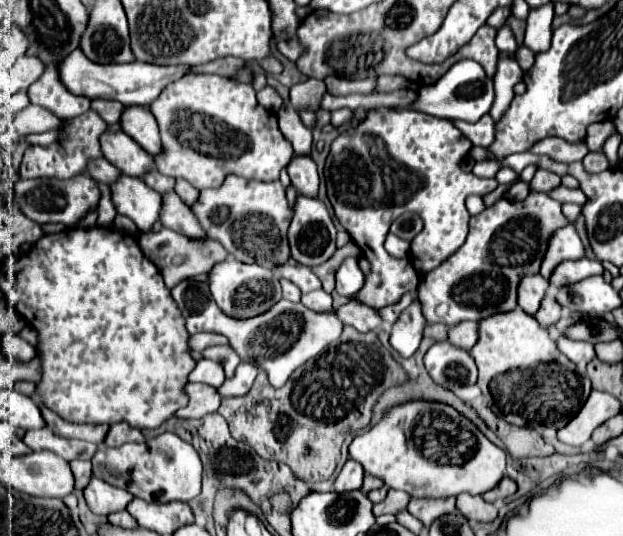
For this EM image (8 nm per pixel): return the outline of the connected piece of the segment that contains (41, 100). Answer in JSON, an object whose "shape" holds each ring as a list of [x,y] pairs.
{"shape":[[[49,64],[43,78],[29,86],[29,100],[35,106],[43,106],[61,118],[77,118],[89,110],[89,100],[83,96],[73,96],[63,90],[59,80],[58,64]]]}

